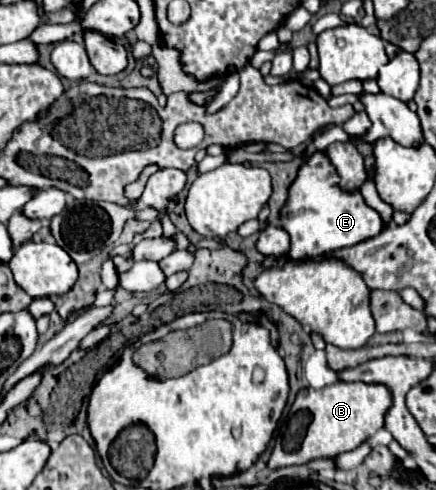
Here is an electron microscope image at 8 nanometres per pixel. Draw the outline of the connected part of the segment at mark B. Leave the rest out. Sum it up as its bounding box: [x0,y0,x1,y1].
[268,382,392,468]

